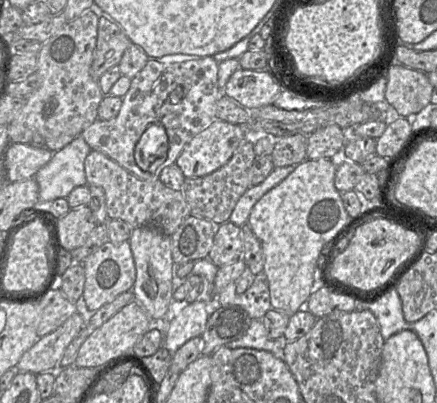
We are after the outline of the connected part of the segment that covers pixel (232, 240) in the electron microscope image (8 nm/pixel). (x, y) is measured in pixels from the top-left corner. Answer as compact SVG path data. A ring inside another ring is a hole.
M228 221L219 225L208 258L217 267L244 258L241 227Z

